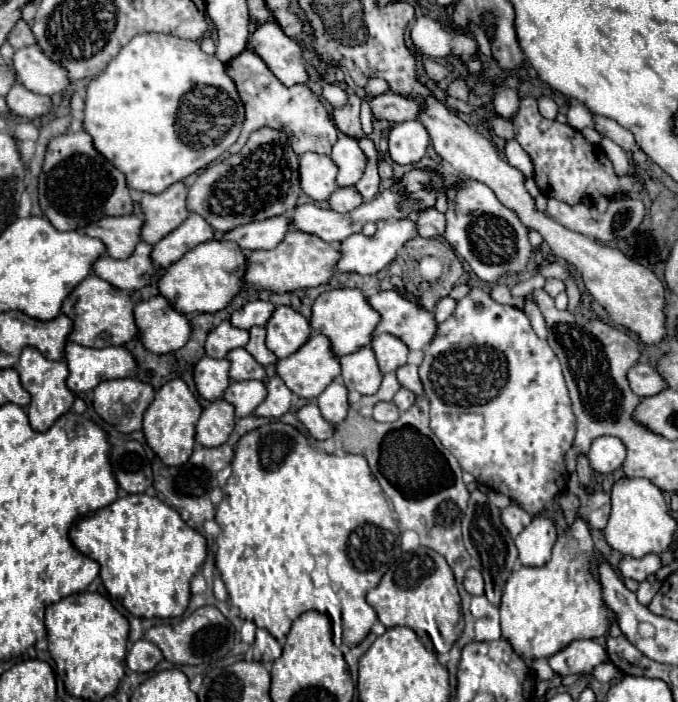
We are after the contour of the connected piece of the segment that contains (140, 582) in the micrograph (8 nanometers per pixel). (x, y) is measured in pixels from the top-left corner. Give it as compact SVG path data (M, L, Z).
M128 494L128 496L122 496L122 498L118 498L116 502L112 502L110 506L106 506L106 508L94 512L94 514L84 516L82 520L78 520L78 522L70 528L70 540L72 540L72 544L74 544L84 556L88 556L88 558L92 558L92 560L96 560L96 562L100 564L100 578L102 578L102 582L104 582L108 594L110 594L114 600L120 600L120 602L124 604L124 608L126 608L130 614L138 616L138 618L176 618L176 616L182 616L184 610L188 608L188 600L190 600L190 580L192 580L192 576L202 568L202 564L204 564L204 560L206 560L206 554L208 554L208 550L206 550L206 538L204 538L200 532L196 532L194 528L190 528L190 526L180 518L180 514L178 514L174 508L170 508L170 506L166 506L162 500L152 498L152 496L146 496L146 494Z

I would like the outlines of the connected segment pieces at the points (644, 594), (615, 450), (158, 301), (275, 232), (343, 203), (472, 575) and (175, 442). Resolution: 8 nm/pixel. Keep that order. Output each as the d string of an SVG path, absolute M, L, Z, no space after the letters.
M644 580L644 582L640 582L640 586L638 586L638 590L636 590L638 602L644 604L644 606L648 606L650 600L654 598L654 594L658 592L658 588L660 588L660 582L658 582L658 580L654 580L654 582Z
M600 436L588 450L588 460L594 472L610 474L622 466L626 458L626 448L622 440L614 436Z
M152 296L146 302L138 302L134 314L140 328L138 338L150 352L166 354L180 350L190 340L190 320L178 312L164 296Z
M274 216L258 224L244 224L242 228L234 228L234 232L226 232L224 240L236 242L242 250L270 250L284 240L290 228L292 222L288 216Z
M354 186L336 188L336 192L328 198L328 204L334 212L350 212L350 210L358 208L358 204L362 204L362 196Z
M470 568L470 570L466 572L464 588L466 588L470 594L474 594L474 596L482 596L482 594L484 594L484 580L482 580L480 570Z
M176 378L166 382L154 396L154 402L148 406L144 414L144 436L150 448L160 456L166 466L182 466L190 458L194 450L194 436L196 436L196 422L202 414L202 406L198 398L190 392L184 380Z

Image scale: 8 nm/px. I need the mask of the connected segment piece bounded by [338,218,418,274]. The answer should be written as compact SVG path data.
M390 220L382 228L376 230L374 236L354 234L348 236L342 242L342 260L338 262L338 272L356 272L356 274L378 274L382 268L386 268L398 254L398 250L412 238L418 236L416 222L412 220Z

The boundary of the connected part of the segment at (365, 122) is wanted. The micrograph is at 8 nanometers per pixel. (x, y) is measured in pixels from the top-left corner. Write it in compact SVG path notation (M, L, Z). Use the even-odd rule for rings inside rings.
M366 98L362 100L362 130L366 134L372 132L372 110L370 110L370 102Z

